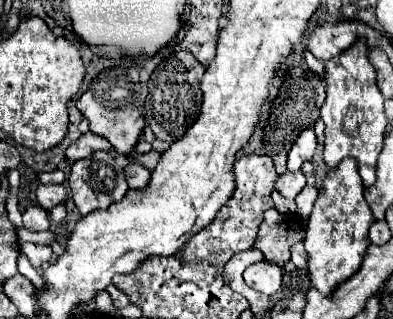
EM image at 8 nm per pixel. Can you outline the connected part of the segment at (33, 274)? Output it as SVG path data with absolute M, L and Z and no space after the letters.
M21 252L19 254L19 260L17 260L17 264L19 264L19 272L25 276L25 278L29 278L31 282L33 282L33 286L35 288L41 288L41 284L43 284L43 280L41 280L41 274L29 264L29 260L27 260L27 256Z

